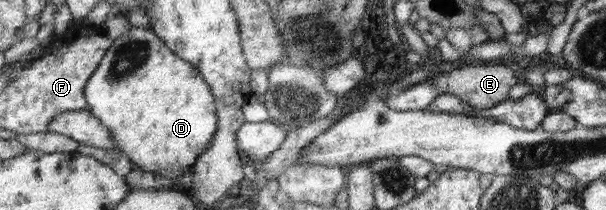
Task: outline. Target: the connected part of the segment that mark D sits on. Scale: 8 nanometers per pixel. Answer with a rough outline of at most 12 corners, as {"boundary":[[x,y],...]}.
{"boundary":[[153,29],[86,87],[134,167],[169,181],[219,132],[197,66]]}

